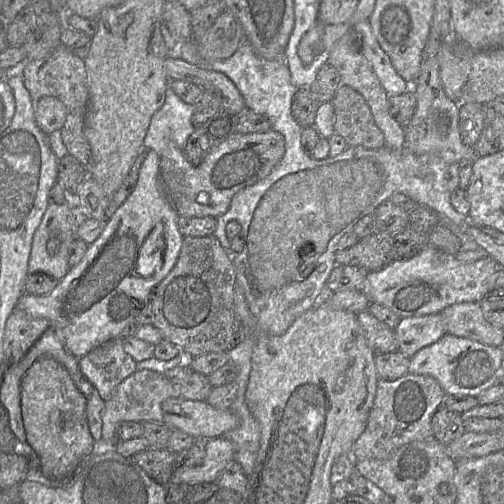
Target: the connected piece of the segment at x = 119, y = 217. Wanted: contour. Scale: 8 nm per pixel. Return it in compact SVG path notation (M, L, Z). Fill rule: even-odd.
M153 150L146 151L134 190L106 220L100 236L89 245L83 259L58 282L47 295L24 293L16 308L25 311L32 318L44 318L50 323L66 349L81 358L92 349L108 340L120 337L123 329L140 314L151 298L154 288L175 266L183 243L177 222L179 215L167 198L160 183L160 156Z

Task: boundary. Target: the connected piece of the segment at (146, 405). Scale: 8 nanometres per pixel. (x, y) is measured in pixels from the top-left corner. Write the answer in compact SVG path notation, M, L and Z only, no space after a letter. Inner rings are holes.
M148 369L135 371L115 388L112 397L105 402L101 439L107 444L114 444L118 440L118 427L124 421L163 422L162 403L168 398L177 396L179 396L178 387L164 374Z

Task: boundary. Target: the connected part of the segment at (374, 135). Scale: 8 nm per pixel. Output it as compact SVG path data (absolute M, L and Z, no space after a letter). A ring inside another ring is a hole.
M341 85L331 101L334 109L334 131L344 138L348 146L362 146L371 150L385 146L383 133L359 92Z

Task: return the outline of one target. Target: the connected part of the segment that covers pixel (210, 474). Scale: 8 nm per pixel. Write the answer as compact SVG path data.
M220 436L207 439L205 450L206 453L201 464L174 470L169 482L181 485L216 482L223 469L234 460L234 445L227 437Z

